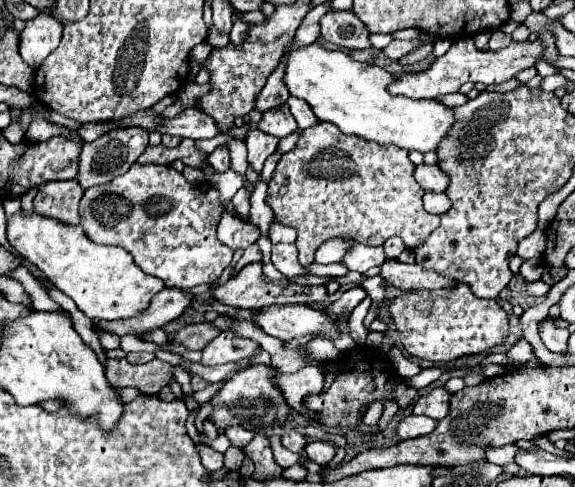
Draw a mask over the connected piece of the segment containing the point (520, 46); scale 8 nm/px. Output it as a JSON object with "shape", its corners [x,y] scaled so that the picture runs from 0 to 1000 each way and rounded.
{"shape":[[[819,76],[788,84],[784,101],[757,121],[757,129],[725,154],[694,154],[690,166],[683,175],[677,175],[677,191],[680,195],[704,195],[715,203],[760,203],[767,195],[781,195],[781,191],[795,191],[798,179],[812,166],[823,170],[843,170],[843,175],[857,175],[857,170],[875,170],[885,166],[889,158],[896,158],[903,146],[927,138],[941,117],[948,113],[948,88],[941,80],[930,84],[889,84],[885,97],[868,101],[868,105],[833,105],[823,92]]]}

